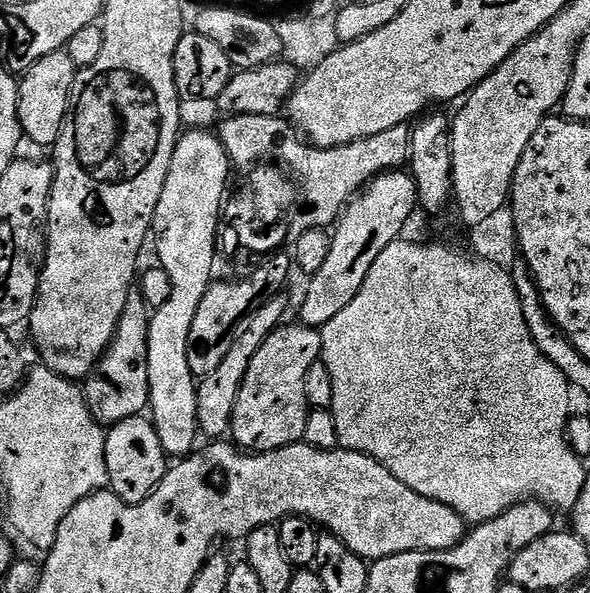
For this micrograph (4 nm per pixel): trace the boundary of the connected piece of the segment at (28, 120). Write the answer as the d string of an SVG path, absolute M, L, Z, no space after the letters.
M68 51L47 54L47 58L39 58L29 67L28 72L20 77L17 89L17 113L21 123L24 139L33 144L56 145L61 127L68 116L69 95L73 92L73 83L77 81L78 69L71 62Z

